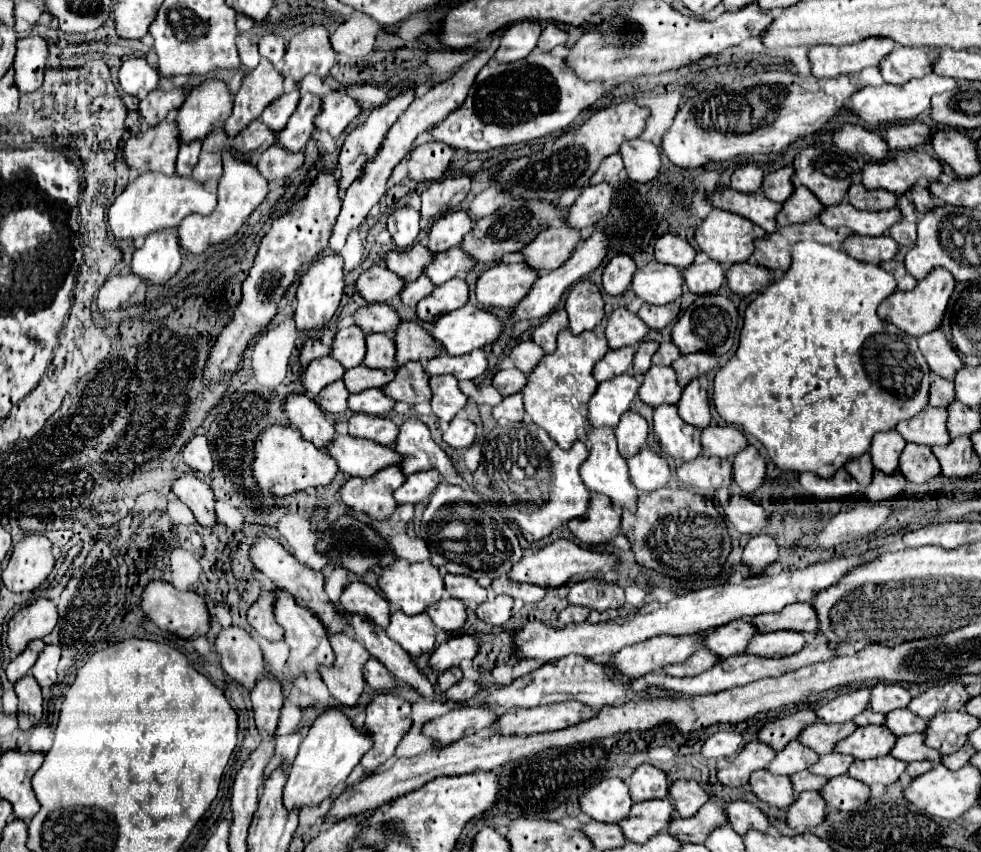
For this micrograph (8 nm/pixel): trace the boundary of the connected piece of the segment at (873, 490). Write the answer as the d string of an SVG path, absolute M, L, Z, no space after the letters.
M874 470L872 482L864 488L864 496L870 502L892 500L892 498L896 498L896 496L900 496L904 492L904 486L906 486L906 480L904 480L904 476L898 470L892 472L892 474Z

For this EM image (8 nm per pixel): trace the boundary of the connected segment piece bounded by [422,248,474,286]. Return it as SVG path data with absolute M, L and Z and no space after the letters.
M450 248L446 252L434 254L432 262L428 266L424 266L422 274L428 276L432 280L432 284L440 286L446 280L450 280L470 268L474 268L472 260L468 260L468 256L464 256L464 252L460 252L460 248Z

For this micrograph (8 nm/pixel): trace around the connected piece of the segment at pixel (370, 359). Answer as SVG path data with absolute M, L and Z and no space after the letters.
M388 334L366 336L366 356L364 364L368 368L394 368L394 344Z

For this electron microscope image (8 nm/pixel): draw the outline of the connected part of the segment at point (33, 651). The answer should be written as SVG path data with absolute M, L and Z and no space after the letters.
M32 640L32 642L26 646L26 650L24 650L22 654L18 654L18 656L8 664L6 676L8 676L8 680L10 680L12 684L18 682L22 676L26 676L26 674L30 672L30 668L34 666L38 654L42 652L42 648L44 648L44 642L42 642L42 640Z

